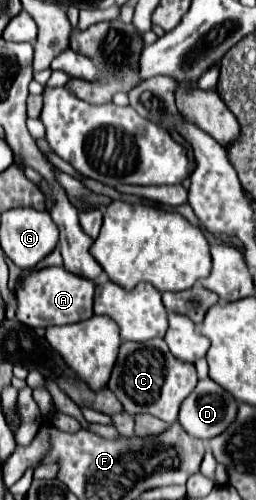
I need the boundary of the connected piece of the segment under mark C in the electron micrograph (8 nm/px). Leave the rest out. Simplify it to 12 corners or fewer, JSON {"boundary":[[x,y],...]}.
{"boundary":[[125,341],[109,389],[131,415],[177,421],[195,365]]}

